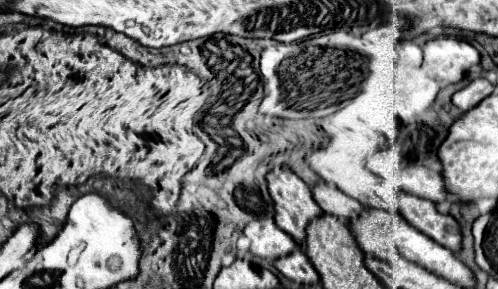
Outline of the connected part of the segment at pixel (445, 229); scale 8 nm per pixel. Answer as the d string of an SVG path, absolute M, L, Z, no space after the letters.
M400 192L398 200L400 200L400 214L408 220L408 224L416 226L422 234L428 234L434 242L442 244L444 248L460 252L462 228L450 214L448 216L440 214L434 202L416 198L406 192Z

